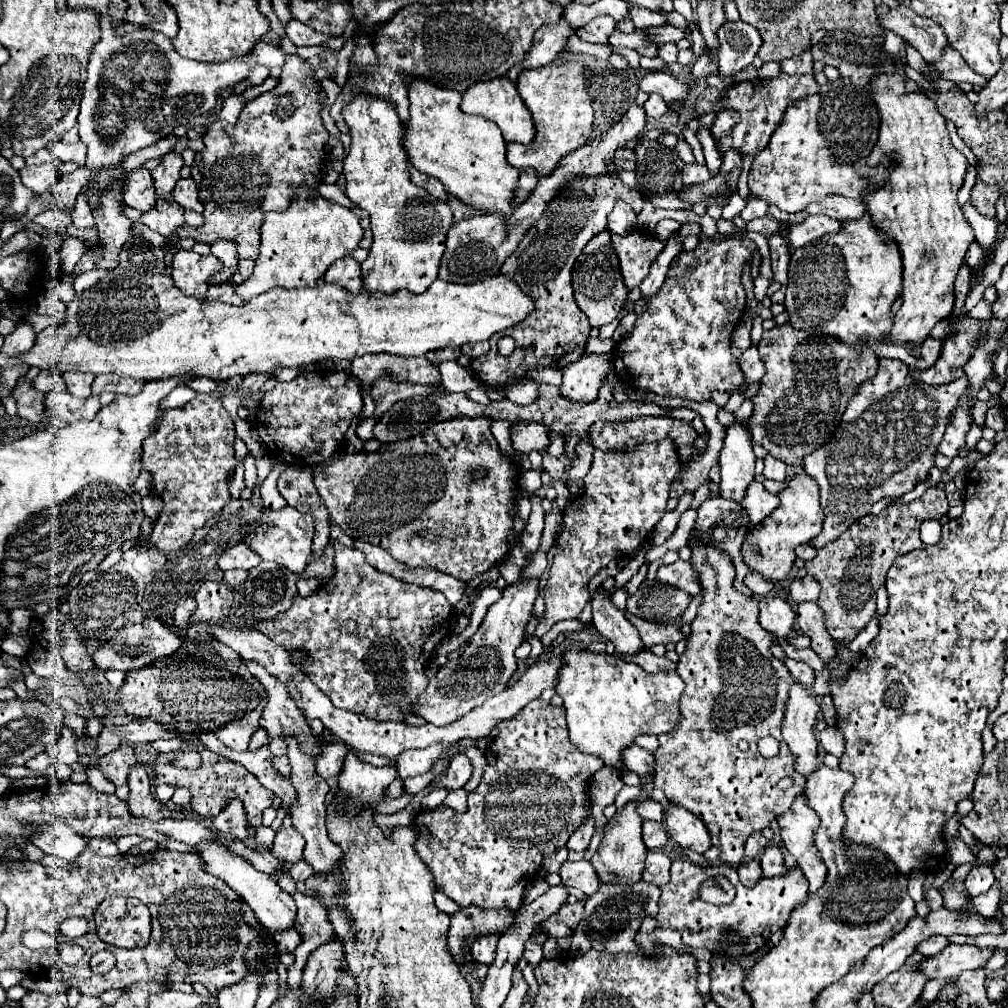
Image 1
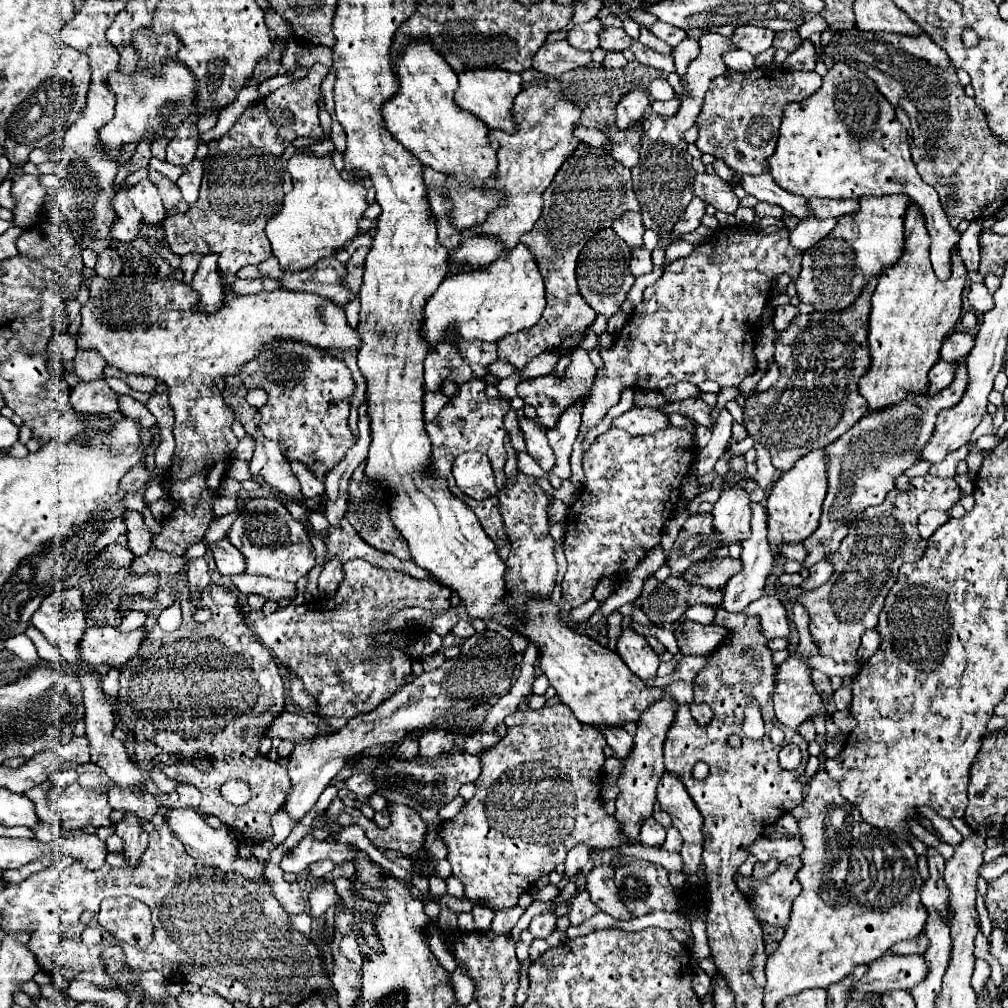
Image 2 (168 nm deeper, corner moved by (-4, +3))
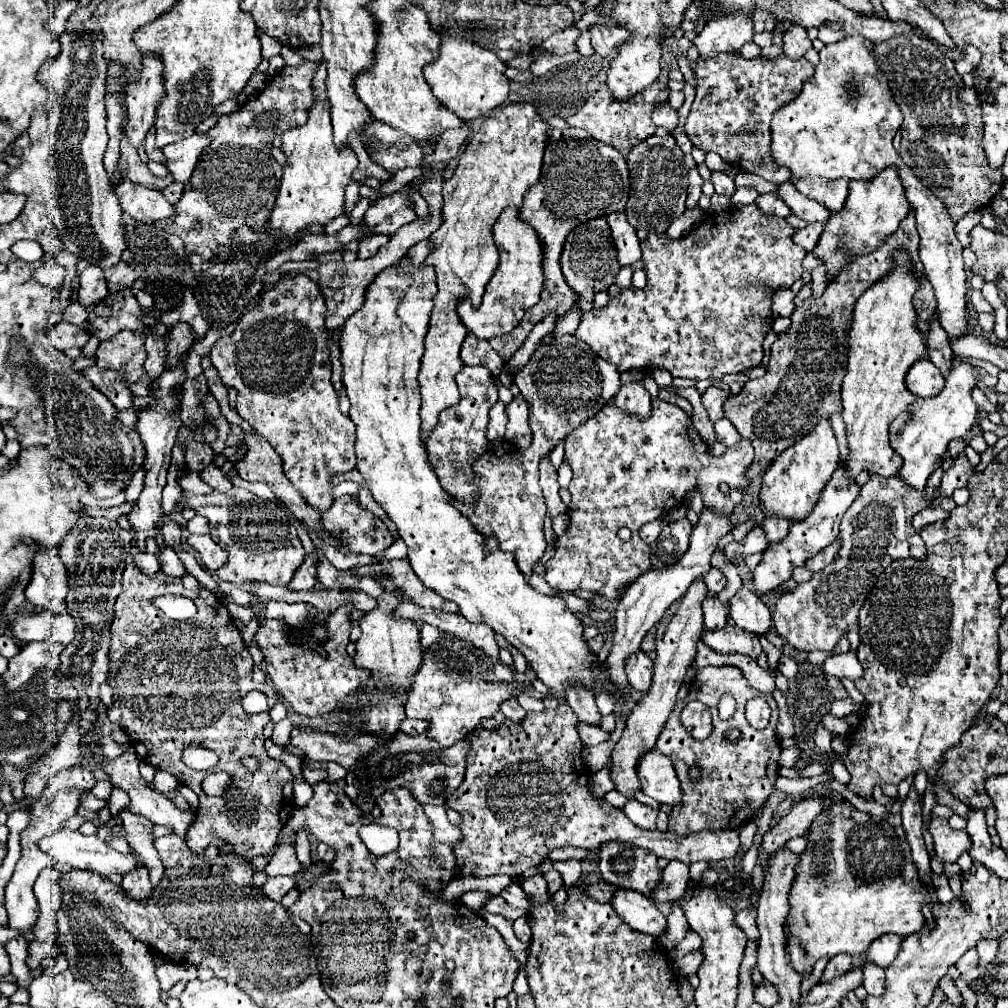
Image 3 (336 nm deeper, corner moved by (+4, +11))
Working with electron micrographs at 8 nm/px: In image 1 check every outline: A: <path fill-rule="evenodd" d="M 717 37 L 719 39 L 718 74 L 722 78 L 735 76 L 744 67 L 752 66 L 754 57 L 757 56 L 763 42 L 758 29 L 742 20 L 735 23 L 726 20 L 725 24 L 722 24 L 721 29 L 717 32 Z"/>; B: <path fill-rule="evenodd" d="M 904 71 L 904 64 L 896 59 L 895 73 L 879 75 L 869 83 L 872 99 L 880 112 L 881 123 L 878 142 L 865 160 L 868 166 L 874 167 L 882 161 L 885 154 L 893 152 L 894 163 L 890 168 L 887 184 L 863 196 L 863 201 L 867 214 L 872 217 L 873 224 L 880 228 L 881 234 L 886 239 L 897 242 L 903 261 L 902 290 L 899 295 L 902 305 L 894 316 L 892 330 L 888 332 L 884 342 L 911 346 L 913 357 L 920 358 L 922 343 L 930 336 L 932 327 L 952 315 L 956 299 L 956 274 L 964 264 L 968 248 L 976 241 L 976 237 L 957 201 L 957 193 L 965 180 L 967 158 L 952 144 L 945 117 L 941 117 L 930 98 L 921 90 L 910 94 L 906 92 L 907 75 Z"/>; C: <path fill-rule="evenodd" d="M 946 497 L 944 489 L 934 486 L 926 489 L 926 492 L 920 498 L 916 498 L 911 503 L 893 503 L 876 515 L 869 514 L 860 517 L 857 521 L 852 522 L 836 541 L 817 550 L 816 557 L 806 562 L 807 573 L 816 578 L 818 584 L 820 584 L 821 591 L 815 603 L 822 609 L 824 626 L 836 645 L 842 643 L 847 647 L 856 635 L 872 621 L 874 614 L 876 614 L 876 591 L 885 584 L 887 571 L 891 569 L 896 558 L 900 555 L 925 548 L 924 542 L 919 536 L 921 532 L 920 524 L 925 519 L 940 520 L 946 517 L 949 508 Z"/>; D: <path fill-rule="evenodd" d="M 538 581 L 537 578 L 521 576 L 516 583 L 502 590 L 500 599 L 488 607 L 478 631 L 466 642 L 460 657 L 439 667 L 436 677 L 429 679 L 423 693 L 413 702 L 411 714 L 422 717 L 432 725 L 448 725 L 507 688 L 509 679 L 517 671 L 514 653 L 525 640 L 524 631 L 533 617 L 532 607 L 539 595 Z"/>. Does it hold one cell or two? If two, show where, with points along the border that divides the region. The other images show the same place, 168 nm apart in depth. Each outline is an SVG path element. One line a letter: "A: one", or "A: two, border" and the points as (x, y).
A: one
B: one
C: one
D: one

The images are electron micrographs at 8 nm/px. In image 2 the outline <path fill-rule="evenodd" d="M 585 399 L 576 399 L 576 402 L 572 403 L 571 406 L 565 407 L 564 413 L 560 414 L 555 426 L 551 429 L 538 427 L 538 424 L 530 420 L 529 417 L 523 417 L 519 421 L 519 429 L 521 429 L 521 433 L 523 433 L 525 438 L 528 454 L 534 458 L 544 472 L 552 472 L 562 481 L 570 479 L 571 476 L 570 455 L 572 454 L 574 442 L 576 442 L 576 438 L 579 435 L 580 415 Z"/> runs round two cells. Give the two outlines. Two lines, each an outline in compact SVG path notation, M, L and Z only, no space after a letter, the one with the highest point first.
M576 399L576 402L572 403L571 406L565 407L564 413L557 418L555 426L551 429L545 429L549 445L556 456L556 465L551 472L562 481L570 479L571 476L570 455L579 435L580 415L585 399Z
M523 417L519 421L519 429L525 438L528 454L544 472L551 472L556 465L556 456L549 445L545 429L538 427L529 417Z

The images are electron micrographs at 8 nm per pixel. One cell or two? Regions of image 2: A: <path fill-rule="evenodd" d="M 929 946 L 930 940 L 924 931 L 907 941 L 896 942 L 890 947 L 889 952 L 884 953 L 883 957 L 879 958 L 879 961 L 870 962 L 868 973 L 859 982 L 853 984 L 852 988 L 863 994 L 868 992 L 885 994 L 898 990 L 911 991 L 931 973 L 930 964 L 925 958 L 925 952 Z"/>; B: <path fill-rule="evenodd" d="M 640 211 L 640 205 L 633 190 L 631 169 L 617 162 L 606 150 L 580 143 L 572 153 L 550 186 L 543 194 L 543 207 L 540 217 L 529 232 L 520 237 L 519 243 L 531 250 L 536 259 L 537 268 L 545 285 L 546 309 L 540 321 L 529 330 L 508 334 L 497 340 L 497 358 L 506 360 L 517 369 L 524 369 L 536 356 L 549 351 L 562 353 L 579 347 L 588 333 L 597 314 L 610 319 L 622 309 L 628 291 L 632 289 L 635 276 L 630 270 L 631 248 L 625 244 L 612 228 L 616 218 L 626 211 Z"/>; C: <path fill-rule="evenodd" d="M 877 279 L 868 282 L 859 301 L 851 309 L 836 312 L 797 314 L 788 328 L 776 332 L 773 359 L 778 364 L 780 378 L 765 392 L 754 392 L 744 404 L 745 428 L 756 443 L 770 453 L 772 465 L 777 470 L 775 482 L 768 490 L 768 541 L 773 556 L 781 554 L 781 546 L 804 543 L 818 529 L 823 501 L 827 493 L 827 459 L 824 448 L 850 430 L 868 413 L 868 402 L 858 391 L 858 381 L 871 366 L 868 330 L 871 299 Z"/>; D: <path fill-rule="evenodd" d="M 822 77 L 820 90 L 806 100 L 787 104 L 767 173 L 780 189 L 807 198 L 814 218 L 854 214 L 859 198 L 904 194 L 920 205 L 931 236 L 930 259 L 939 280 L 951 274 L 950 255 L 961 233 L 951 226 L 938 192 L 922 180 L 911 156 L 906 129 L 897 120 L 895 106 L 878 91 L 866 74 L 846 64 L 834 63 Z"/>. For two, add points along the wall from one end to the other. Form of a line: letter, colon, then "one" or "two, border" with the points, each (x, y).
A: two, border (889, 952), (897, 954), (924, 954)
B: two, border (611, 227), (600, 229), (581, 248), (575, 266), (579, 294), (597, 313)
C: two, border (822, 449), (814, 448), (808, 451), (788, 469), (778, 474)
D: two, border (807, 199), (813, 196), (823, 198), (851, 197), (858, 199)

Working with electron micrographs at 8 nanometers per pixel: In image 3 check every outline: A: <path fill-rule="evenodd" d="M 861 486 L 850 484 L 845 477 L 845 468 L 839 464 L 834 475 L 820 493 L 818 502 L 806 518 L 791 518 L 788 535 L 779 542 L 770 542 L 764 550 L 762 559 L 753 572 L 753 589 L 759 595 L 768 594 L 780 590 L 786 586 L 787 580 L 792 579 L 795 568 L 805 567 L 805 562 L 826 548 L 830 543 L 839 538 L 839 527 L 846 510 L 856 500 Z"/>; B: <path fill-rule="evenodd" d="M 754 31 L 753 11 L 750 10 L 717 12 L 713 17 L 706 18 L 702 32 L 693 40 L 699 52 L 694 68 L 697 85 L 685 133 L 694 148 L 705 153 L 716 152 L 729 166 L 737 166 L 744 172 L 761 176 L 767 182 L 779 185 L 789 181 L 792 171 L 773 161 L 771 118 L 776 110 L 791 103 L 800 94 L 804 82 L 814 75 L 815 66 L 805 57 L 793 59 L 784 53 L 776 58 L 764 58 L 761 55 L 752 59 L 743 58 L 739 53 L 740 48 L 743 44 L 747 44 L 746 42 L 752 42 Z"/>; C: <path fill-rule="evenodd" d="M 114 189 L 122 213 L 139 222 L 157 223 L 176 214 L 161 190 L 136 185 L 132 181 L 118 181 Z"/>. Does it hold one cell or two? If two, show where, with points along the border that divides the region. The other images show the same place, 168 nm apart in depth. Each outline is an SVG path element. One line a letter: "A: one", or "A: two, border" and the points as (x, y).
A: one
B: two, border (738, 52), (722, 51), (713, 56), (699, 56)
C: one

